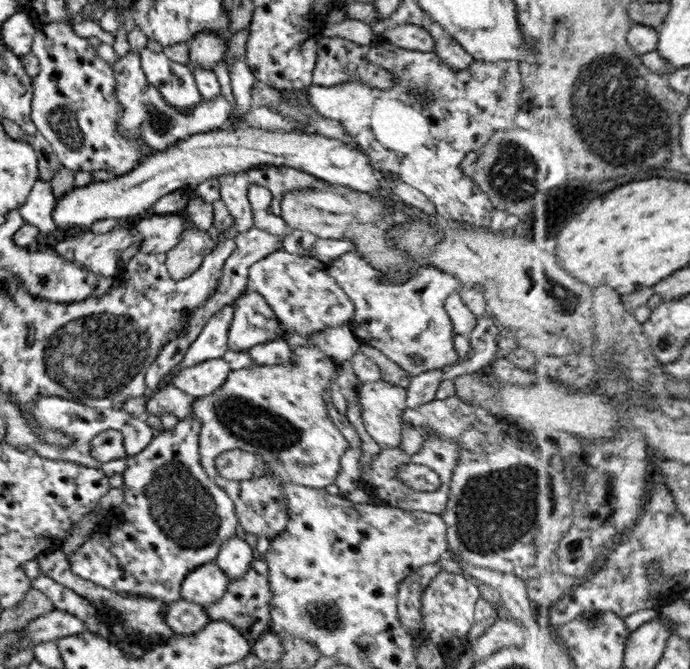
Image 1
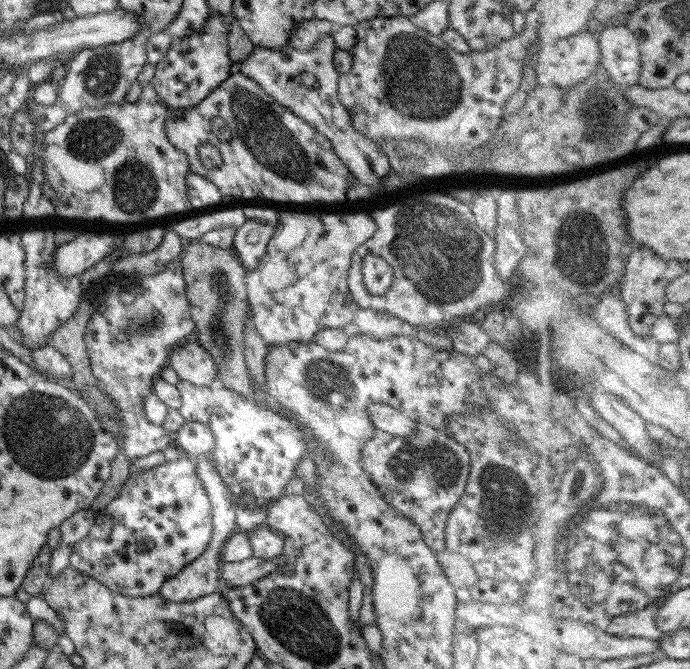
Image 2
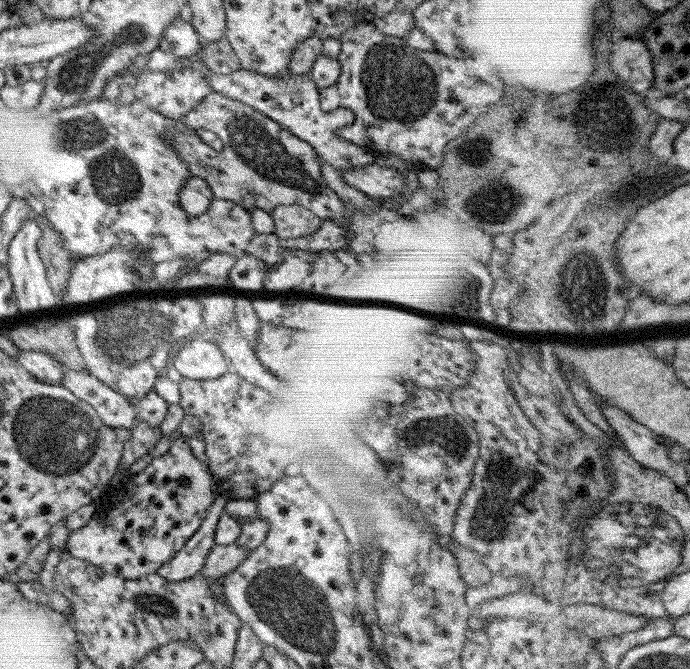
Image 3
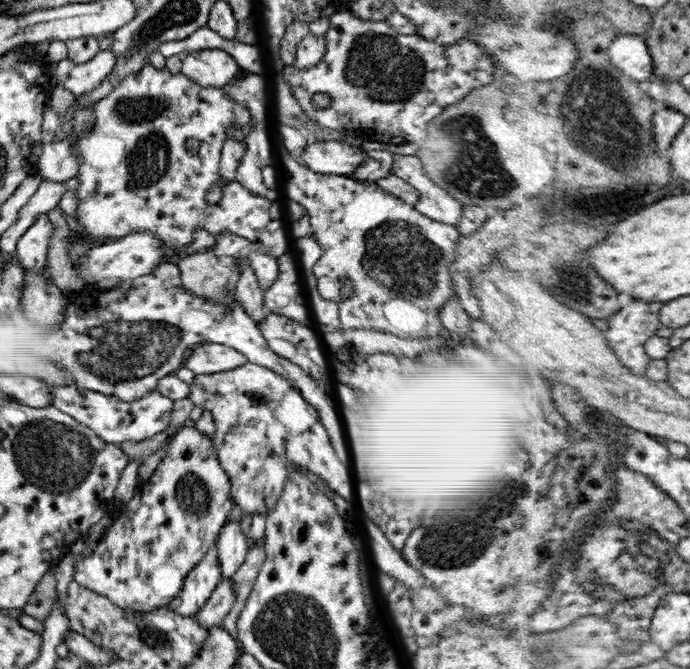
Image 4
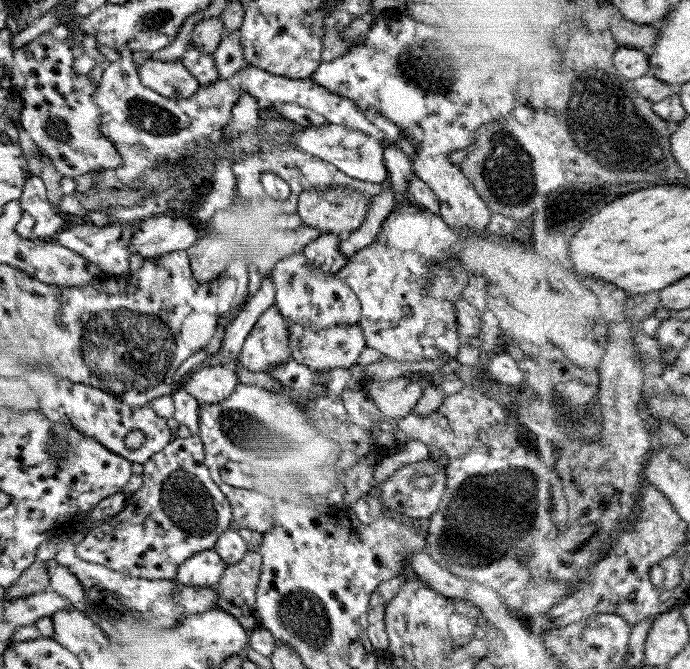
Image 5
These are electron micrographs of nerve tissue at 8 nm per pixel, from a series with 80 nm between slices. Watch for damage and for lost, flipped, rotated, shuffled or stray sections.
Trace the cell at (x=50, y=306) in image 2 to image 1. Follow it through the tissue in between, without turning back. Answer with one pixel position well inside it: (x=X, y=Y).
(x=37, y=210)

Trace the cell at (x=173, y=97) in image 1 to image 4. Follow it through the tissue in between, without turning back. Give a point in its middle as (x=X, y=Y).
(x=213, y=68)

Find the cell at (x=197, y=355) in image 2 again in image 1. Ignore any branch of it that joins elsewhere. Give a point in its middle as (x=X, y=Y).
(x=199, y=380)

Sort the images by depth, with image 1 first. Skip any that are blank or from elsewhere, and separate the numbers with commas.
1, 5, 4, 3, 2

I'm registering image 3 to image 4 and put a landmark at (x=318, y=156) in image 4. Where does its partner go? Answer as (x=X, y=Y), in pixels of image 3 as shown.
(x=341, y=173)

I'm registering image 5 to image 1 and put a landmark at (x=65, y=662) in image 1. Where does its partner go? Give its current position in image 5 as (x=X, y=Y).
(x=59, y=638)

